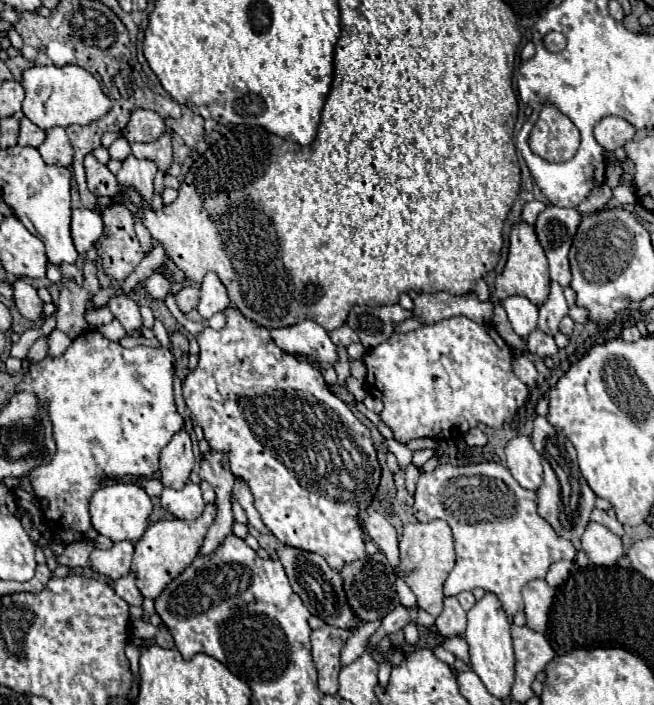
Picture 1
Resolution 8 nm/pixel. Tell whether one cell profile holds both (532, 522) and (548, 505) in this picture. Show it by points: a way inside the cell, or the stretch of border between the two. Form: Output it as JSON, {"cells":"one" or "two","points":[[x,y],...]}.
{"cells":"two","points":[[538,492],[538,513],[552,525],[553,530],[558,535],[561,535],[561,538],[571,539],[573,542]]}

